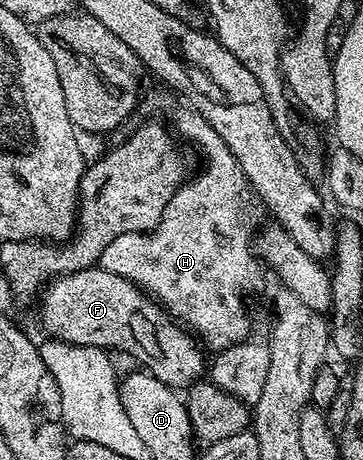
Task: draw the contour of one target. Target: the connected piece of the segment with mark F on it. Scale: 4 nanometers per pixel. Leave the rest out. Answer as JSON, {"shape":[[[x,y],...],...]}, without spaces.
{"shape":[[[99,267],[67,273],[64,277],[49,281],[39,301],[40,321],[44,324],[49,338],[65,341],[71,345],[89,345],[105,351],[129,349],[144,364],[141,366],[147,372],[177,391],[187,390],[205,376],[205,350],[198,344],[197,338],[187,328],[177,324],[149,294],[127,281],[122,275],[116,275]]]}

